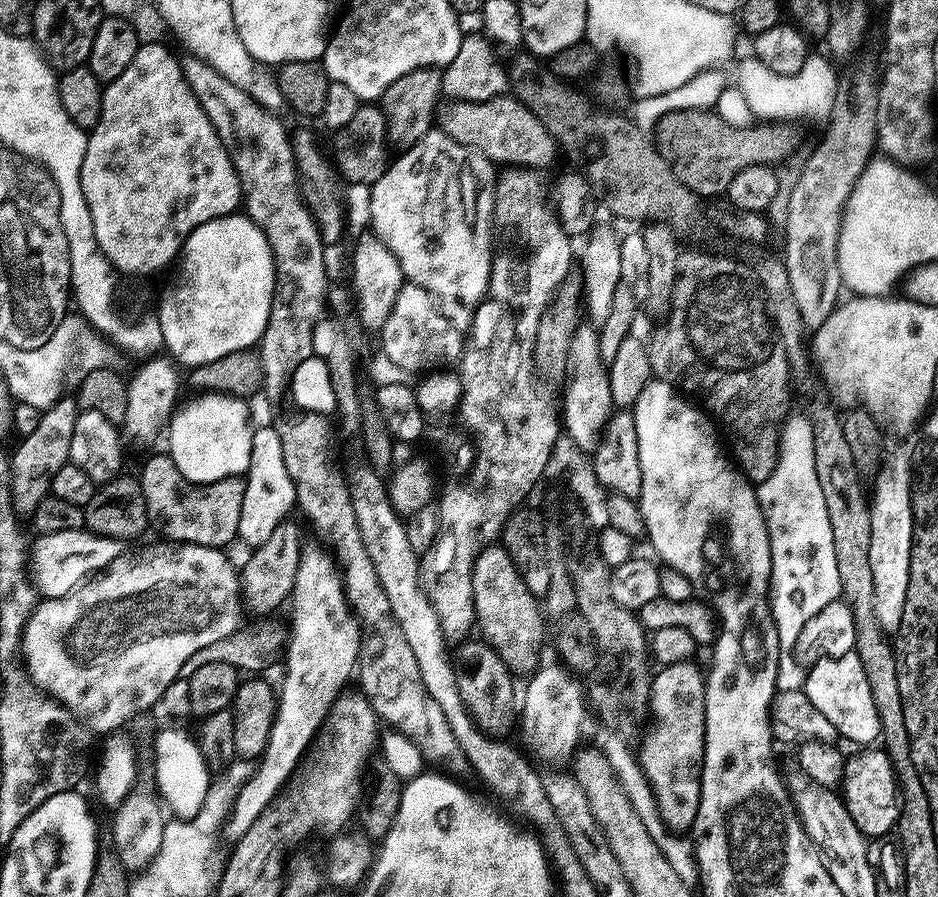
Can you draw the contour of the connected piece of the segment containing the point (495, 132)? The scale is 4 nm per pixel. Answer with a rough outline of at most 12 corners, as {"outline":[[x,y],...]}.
{"outline":[[511,94],[452,102],[439,127],[493,165],[543,170],[550,130]]}

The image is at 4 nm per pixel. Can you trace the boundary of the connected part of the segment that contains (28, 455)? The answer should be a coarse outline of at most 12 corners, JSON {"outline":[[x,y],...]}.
{"outline":[[75,395],[11,449],[12,502],[32,513],[69,463]]}

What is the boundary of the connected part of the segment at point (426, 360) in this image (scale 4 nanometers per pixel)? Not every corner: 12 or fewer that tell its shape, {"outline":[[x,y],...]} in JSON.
{"outline":[[416,284],[401,288],[379,347],[411,374],[461,359],[465,337]]}

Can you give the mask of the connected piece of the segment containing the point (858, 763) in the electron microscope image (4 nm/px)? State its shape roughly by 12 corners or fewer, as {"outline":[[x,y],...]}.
{"outline":[[884,750],[844,761],[843,805],[866,838],[900,823],[902,788]]}

